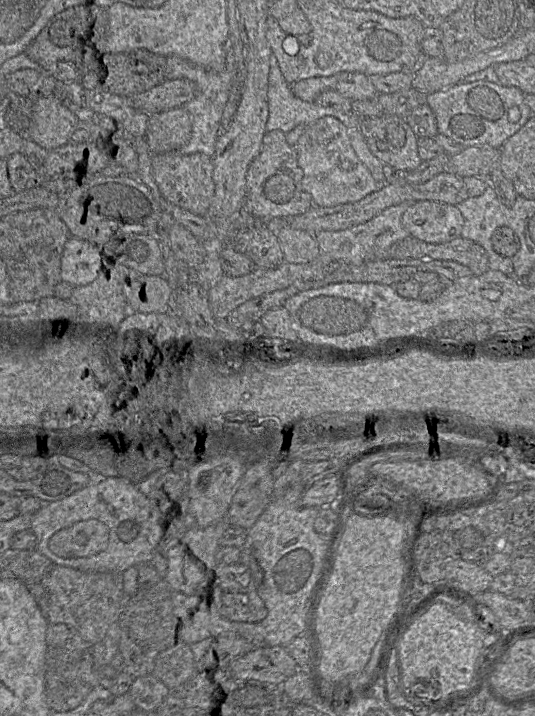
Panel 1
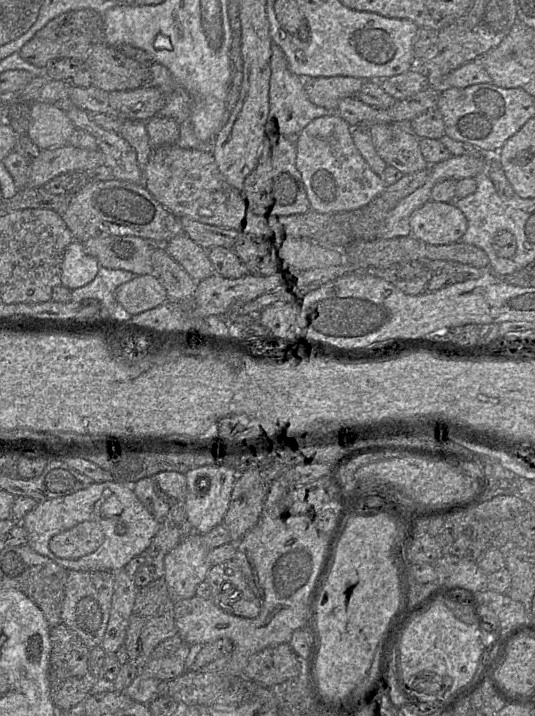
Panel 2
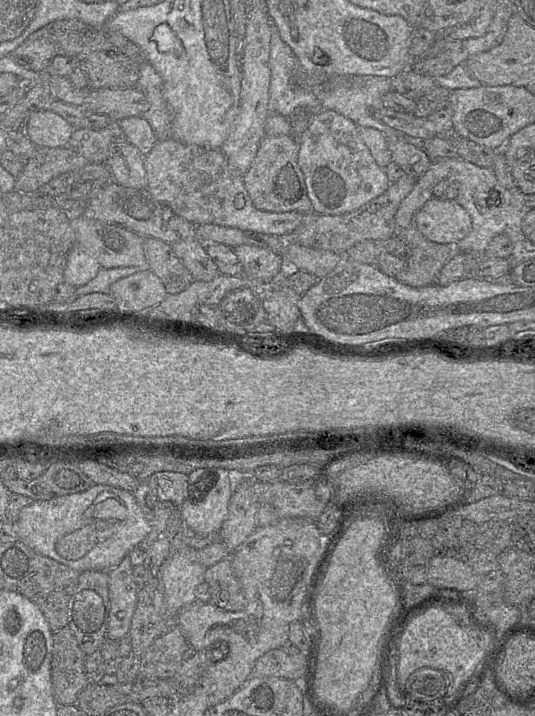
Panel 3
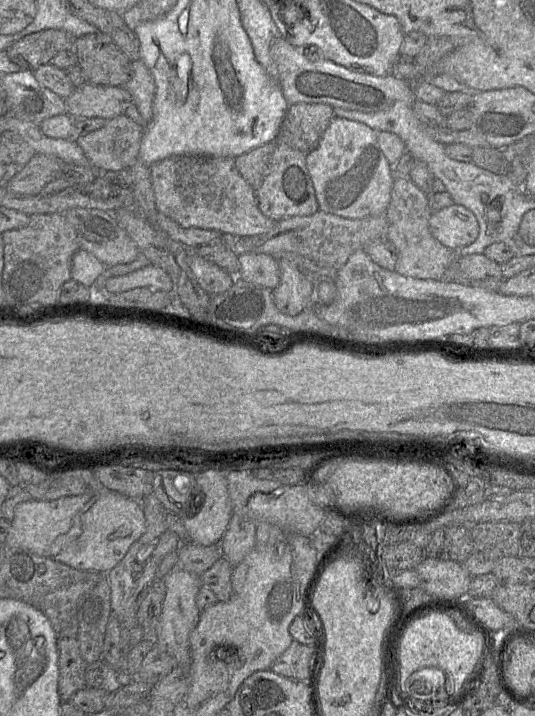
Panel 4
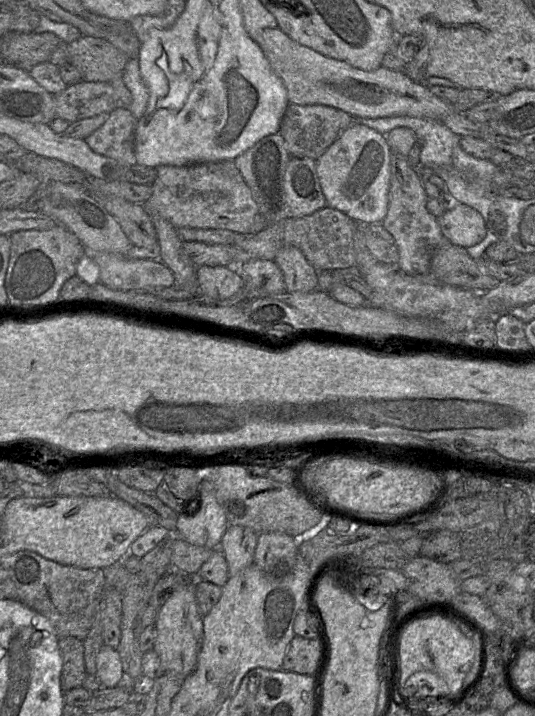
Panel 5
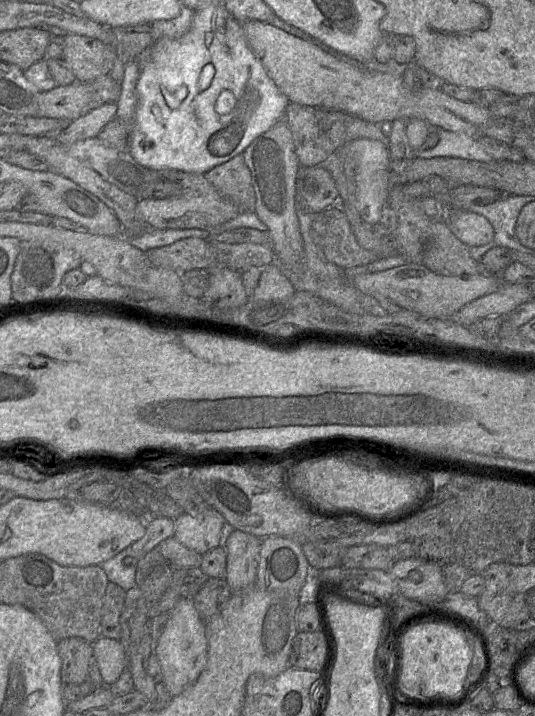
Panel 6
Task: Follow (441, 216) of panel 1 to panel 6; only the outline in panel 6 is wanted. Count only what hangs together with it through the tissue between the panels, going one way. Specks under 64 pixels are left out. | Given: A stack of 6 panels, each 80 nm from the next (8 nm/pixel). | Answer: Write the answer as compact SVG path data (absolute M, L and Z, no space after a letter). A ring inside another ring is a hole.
M459 211L455 222L448 225L453 234L468 247L483 246L494 239L494 228L482 215Z

